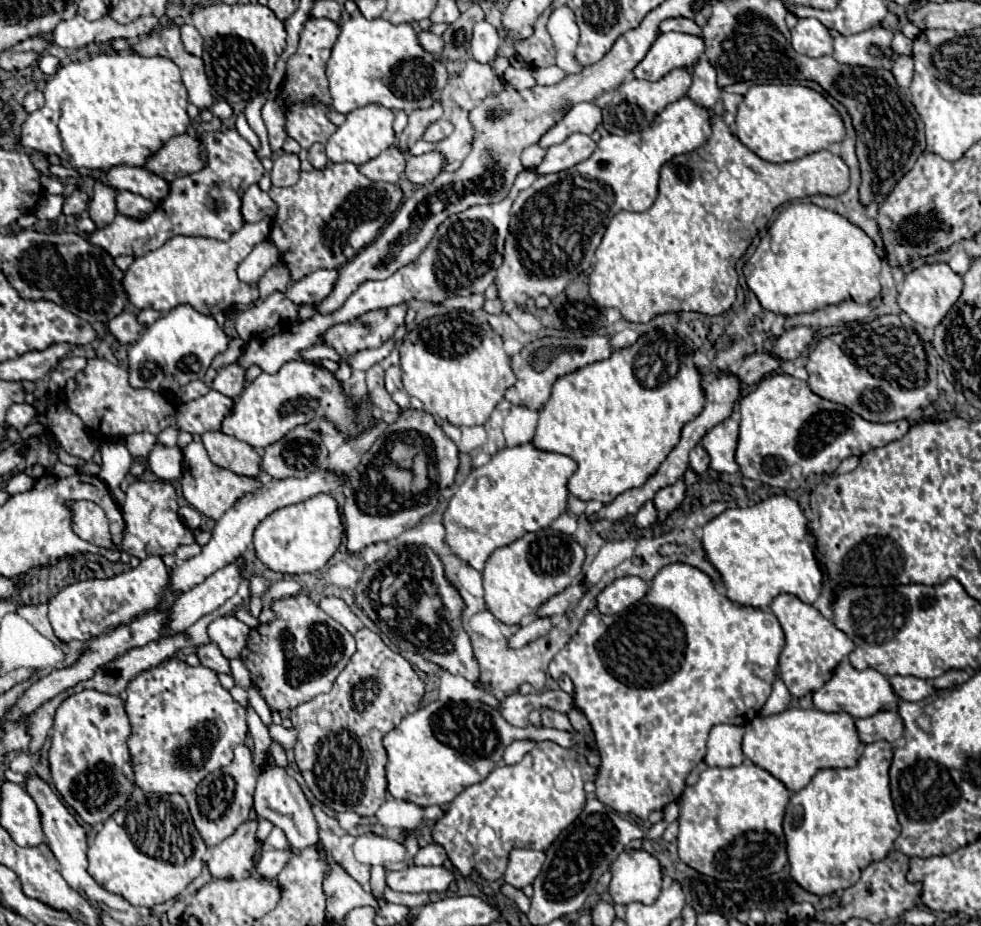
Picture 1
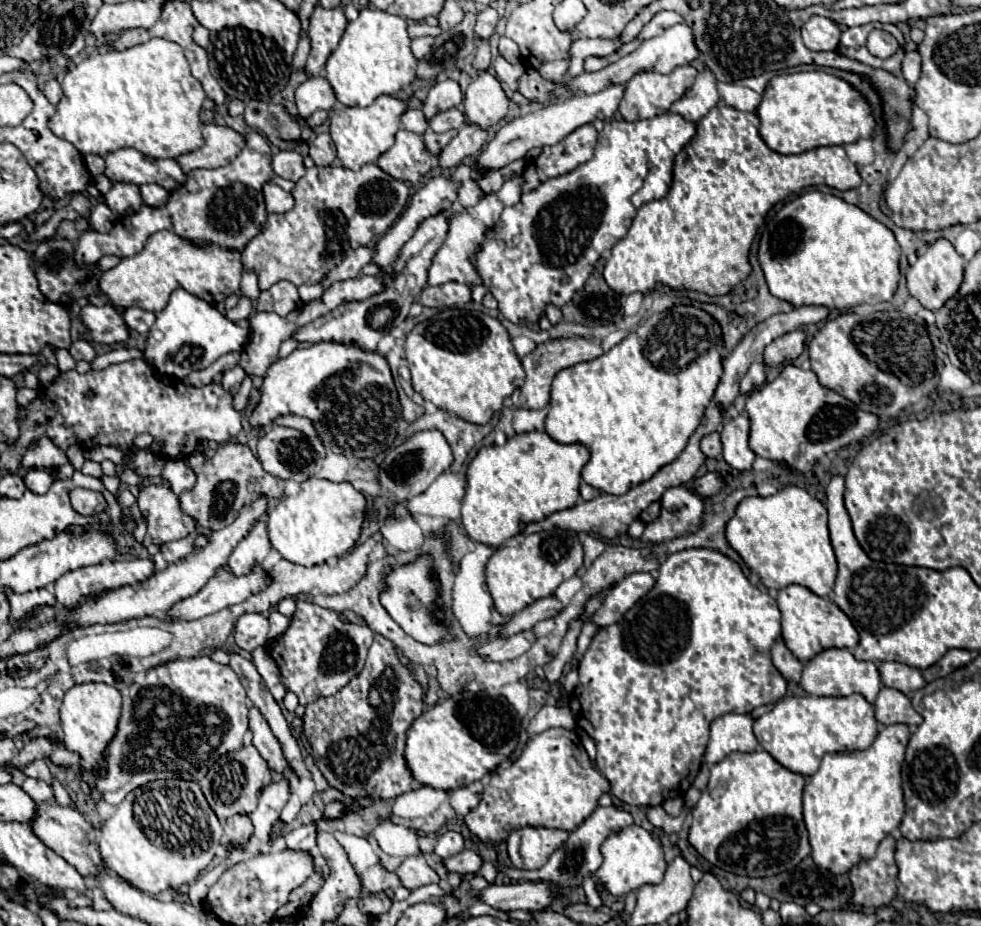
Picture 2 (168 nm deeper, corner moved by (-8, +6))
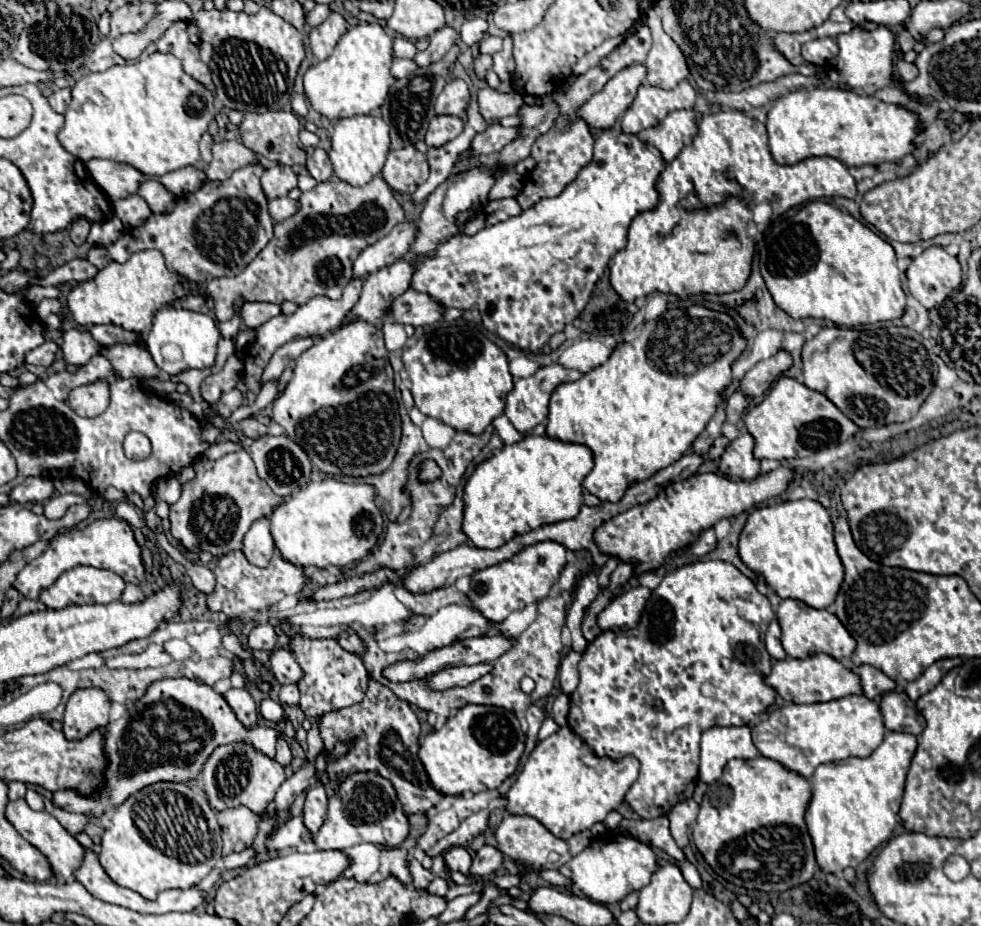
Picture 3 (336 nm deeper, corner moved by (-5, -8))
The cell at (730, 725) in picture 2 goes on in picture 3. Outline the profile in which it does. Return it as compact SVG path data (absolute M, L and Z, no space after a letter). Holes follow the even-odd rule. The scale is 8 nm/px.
M711 727L701 737L699 779L713 783L721 777L729 759L755 759L759 751L751 741L749 727Z

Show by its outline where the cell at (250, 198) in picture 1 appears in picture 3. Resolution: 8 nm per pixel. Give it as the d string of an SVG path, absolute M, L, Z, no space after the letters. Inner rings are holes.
M277 197L269 201L269 215L275 223L289 219L291 215L295 215L295 211L297 211L297 201L291 201L287 197Z

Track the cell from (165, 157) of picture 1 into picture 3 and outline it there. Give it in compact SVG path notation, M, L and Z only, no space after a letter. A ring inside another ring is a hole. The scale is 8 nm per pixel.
M215 141L211 145L211 151L213 161L203 167L207 181L223 181L233 171L257 161L257 155L251 149L243 147L243 143L239 141Z

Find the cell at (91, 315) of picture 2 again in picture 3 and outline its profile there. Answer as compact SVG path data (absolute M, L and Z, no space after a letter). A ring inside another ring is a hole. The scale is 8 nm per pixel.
M69 329L63 335L63 345L61 345L65 359L73 365L85 365L93 355L101 351L101 343L97 343L87 329Z

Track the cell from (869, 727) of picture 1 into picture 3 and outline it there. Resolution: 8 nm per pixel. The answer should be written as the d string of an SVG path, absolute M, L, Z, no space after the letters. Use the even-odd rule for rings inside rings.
M903 691L885 693L879 701L879 709L885 721L885 729L919 735L925 727L925 719L917 713L915 703Z

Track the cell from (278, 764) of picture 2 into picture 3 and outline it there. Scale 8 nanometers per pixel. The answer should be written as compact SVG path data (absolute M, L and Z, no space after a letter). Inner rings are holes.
M229 689L225 695L227 703L231 705L231 709L235 711L237 719L247 727L247 729L253 729L257 725L257 705L253 701L253 697L245 691L245 689Z

